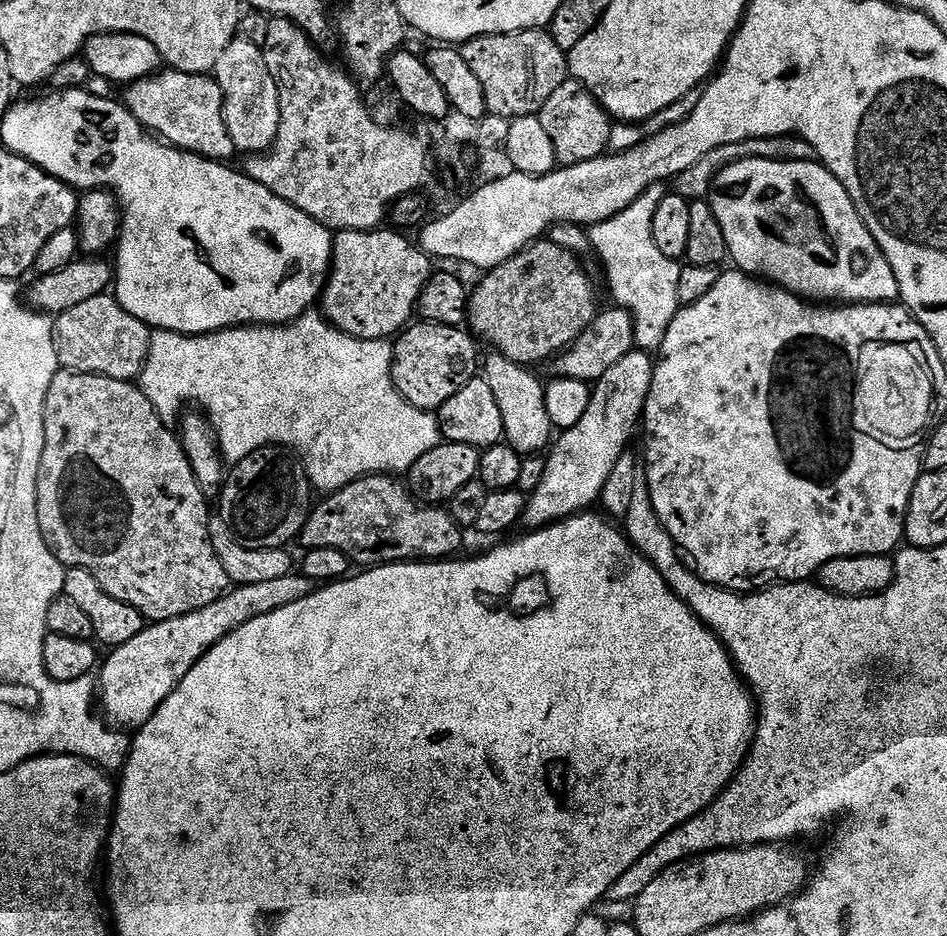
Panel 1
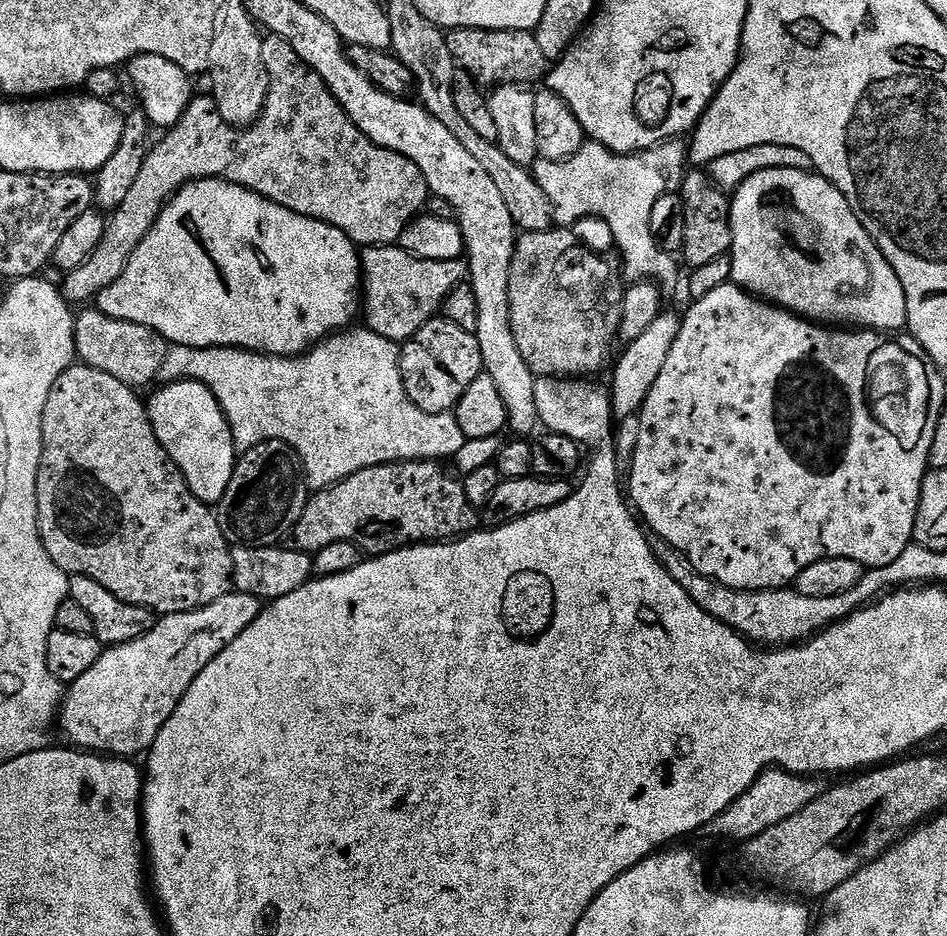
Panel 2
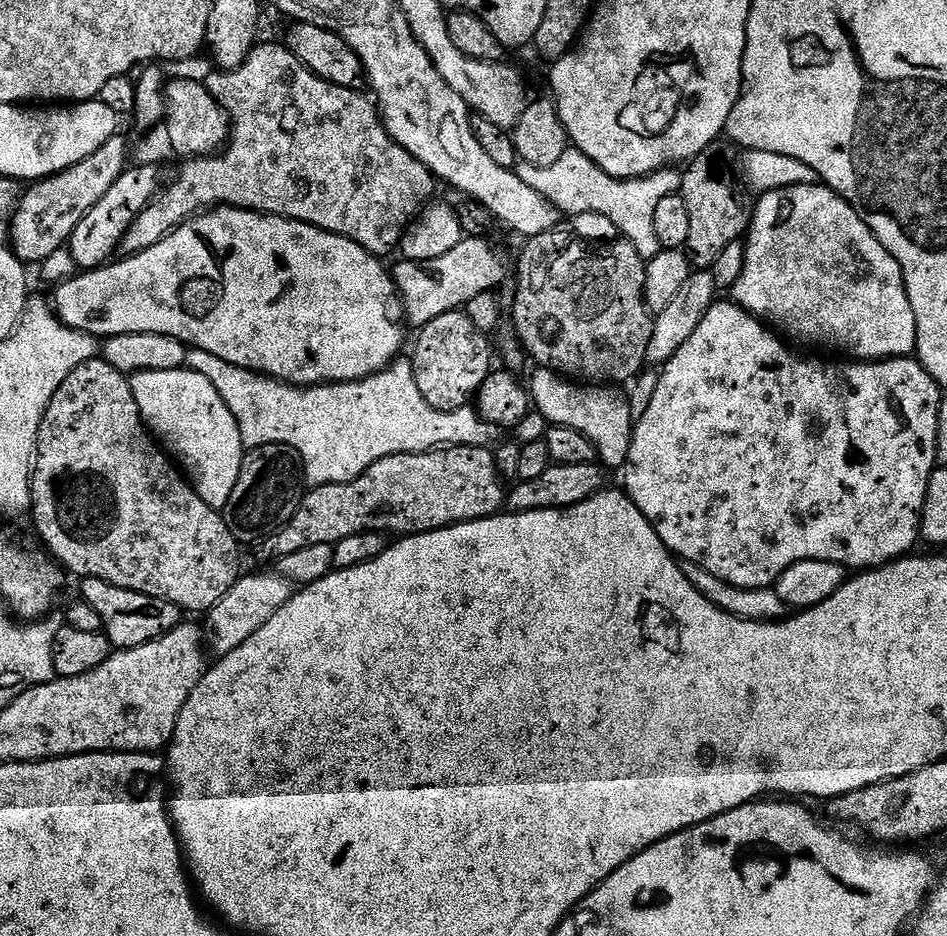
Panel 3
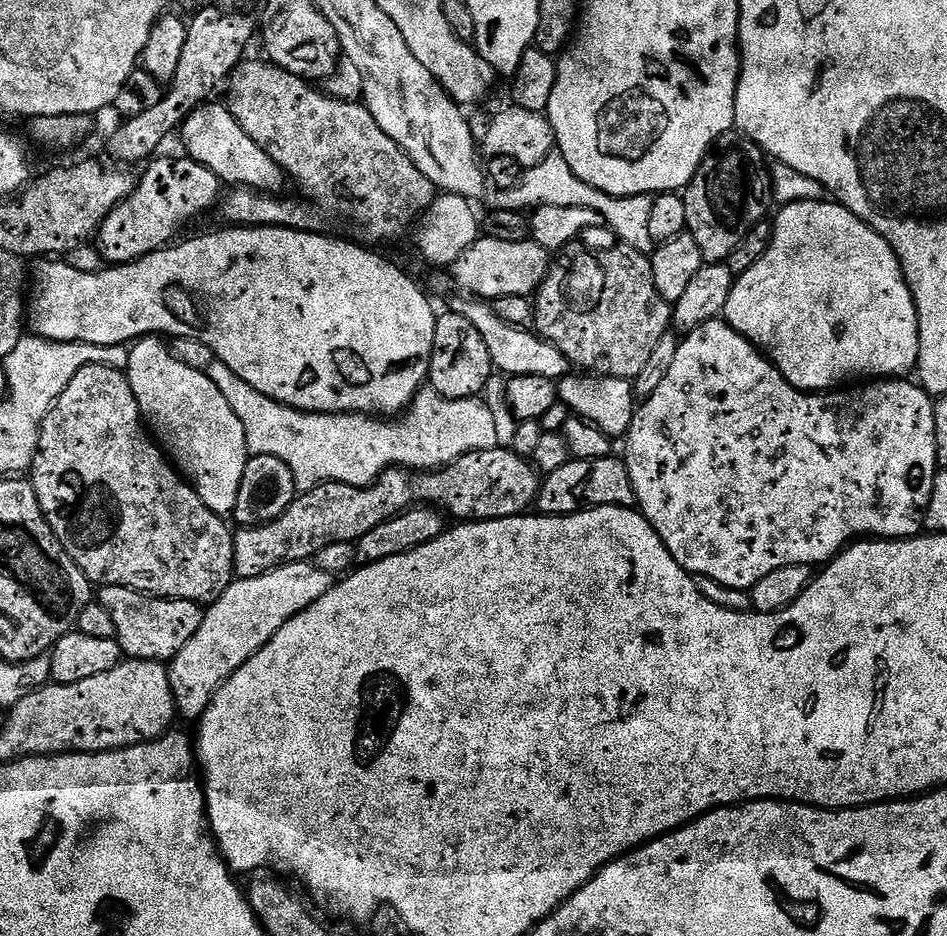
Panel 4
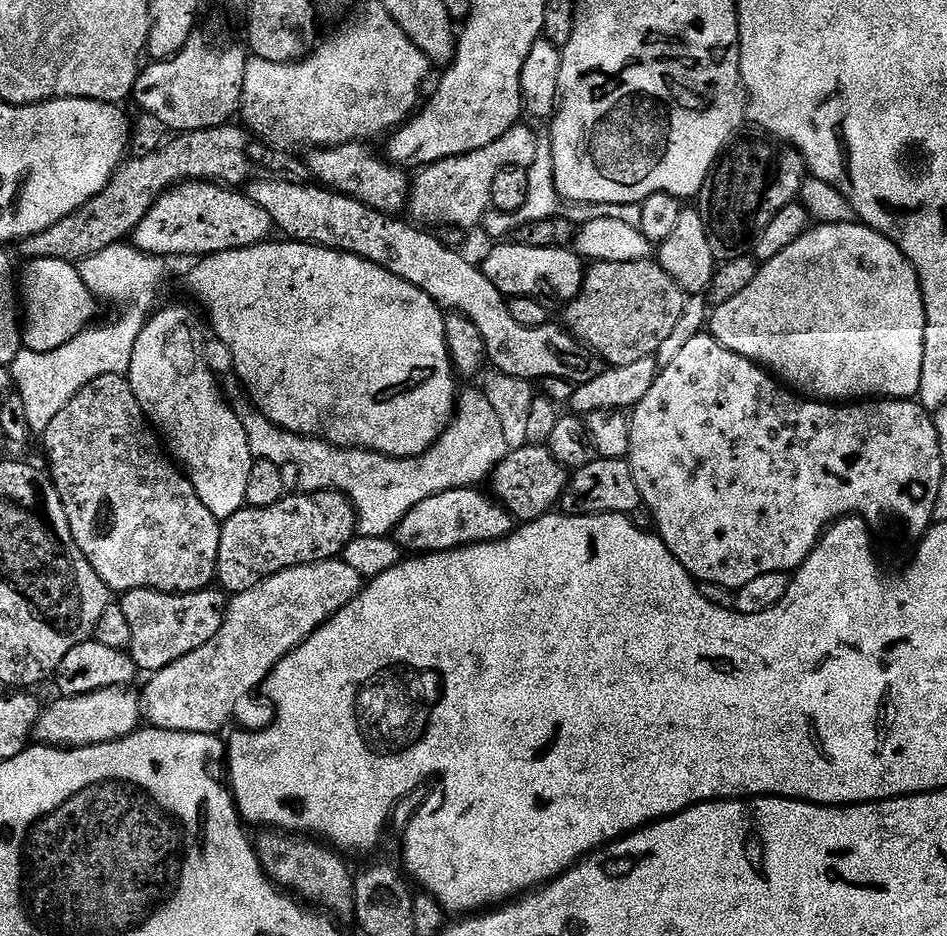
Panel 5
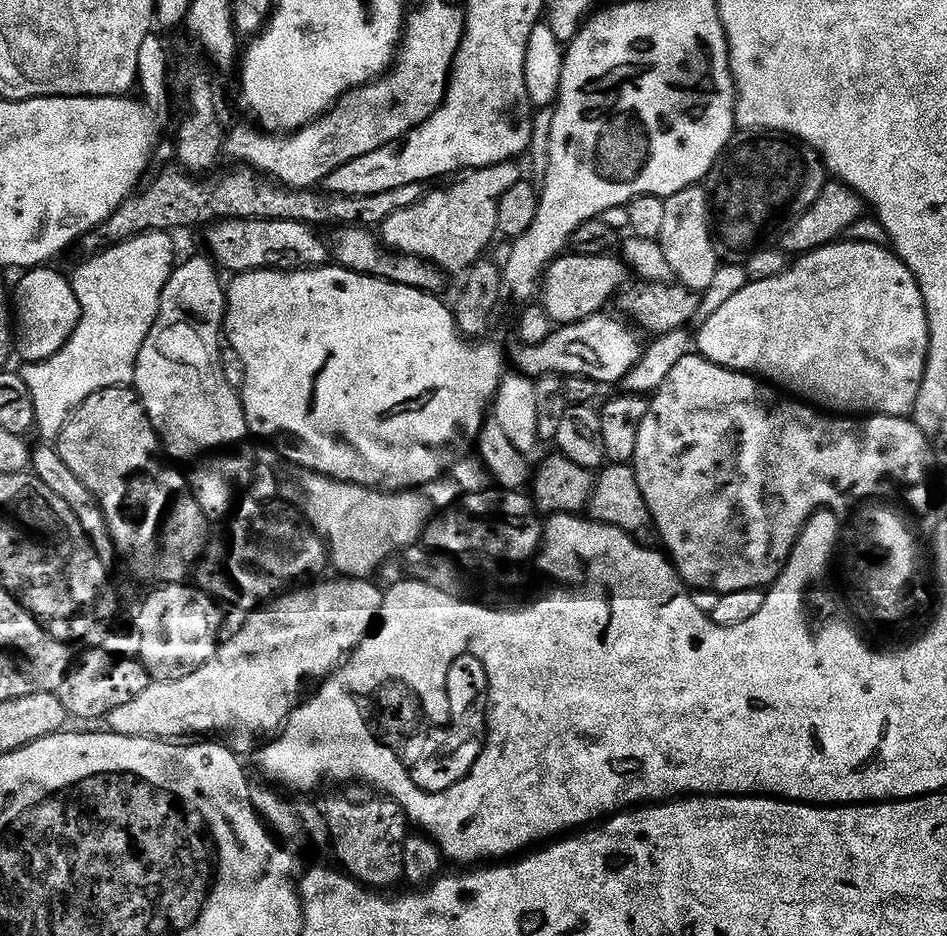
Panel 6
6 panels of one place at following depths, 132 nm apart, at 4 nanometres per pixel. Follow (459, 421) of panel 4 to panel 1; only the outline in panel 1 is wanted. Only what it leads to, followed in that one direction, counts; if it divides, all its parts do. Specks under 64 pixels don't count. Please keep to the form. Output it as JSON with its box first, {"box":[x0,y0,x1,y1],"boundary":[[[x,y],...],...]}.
{"box":[138,310,442,494],"boundary":[[[309,310],[290,324],[274,324],[271,326],[245,326],[242,328],[227,328],[221,332],[211,332],[201,336],[187,336],[177,332],[153,331],[148,357],[138,377],[138,386],[150,398],[150,402],[158,410],[165,424],[172,426],[177,423],[176,415],[183,410],[184,404],[201,404],[206,413],[213,432],[216,433],[216,443],[220,445],[220,454],[229,465],[237,464],[254,454],[260,448],[269,446],[283,446],[291,450],[304,465],[304,473],[308,476],[308,483],[317,493],[327,494],[337,492],[350,482],[361,480],[364,476],[377,474],[406,474],[422,458],[422,454],[430,454],[442,443],[439,419],[431,412],[424,412],[420,408],[410,406],[406,398],[402,398],[400,391],[392,381],[392,344],[388,340],[359,340],[342,330],[338,330],[324,319],[319,311]]]}

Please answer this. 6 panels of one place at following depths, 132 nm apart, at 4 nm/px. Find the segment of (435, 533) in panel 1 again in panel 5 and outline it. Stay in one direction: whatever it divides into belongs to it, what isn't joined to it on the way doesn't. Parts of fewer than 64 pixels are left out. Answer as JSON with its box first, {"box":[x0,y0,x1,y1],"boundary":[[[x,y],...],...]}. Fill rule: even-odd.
{"box":[216,443,569,593],"boundary":[[[527,443],[524,448],[509,451],[508,457],[492,471],[490,492],[508,509],[513,521],[527,522],[549,515],[559,505],[569,477],[569,469],[556,461],[549,448]],[[329,490],[295,495],[285,495],[274,506],[245,506],[221,523],[216,580],[225,593],[245,592],[294,566],[337,559],[357,535],[356,505],[345,493]]]}

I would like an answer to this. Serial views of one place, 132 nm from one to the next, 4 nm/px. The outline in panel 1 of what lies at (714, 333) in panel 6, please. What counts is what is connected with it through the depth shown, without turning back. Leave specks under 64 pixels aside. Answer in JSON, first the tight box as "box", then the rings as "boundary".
{"box":[710,157,899,304],"boundary":[[[748,157],[726,165],[716,175],[710,191],[710,203],[726,234],[731,263],[739,271],[767,283],[785,288],[809,302],[845,304],[886,304],[899,297],[898,278],[882,254],[874,234],[862,222],[846,186],[834,178],[830,169],[812,161],[767,160]]]}

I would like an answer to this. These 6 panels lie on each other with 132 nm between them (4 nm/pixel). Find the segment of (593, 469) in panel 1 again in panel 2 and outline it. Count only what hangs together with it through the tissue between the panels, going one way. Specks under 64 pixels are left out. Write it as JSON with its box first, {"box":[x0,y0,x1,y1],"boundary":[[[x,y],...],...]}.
{"box":[610,310,681,421],"boundary":[[[668,310],[661,311],[658,318],[654,318],[654,323],[642,333],[638,338],[634,338],[634,342],[630,342],[623,349],[625,352],[621,354],[615,361],[612,372],[612,384],[610,383],[610,391],[612,394],[612,414],[617,421],[625,420],[631,416],[637,415],[640,407],[646,402],[646,394],[650,394],[650,386],[654,386],[655,380],[658,379],[658,374],[662,374],[662,366],[666,362],[666,357],[670,354],[670,349],[674,347],[674,338],[678,338],[678,330],[680,329],[681,317],[675,316],[674,313]]]}

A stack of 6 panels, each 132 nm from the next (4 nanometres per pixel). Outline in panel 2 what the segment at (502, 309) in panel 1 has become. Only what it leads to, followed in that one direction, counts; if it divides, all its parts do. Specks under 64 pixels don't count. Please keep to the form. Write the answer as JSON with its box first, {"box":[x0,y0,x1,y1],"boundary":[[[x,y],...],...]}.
{"box":[510,226,625,377],"boundary":[[[553,226],[544,232],[523,233],[517,239],[514,262],[510,266],[512,333],[518,342],[518,350],[522,350],[522,358],[526,358],[526,366],[530,366],[537,377],[595,377],[595,372],[609,367],[613,359],[612,347],[618,344],[620,323],[624,317],[625,281],[617,265],[615,268],[606,257],[579,244],[572,232],[575,231],[564,226]]]}

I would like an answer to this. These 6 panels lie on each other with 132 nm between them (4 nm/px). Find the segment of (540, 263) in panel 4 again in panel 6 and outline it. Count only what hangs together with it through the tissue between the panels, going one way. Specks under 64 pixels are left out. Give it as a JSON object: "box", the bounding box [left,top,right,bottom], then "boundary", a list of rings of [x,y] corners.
{"box":[542,254,629,326],"boundary":[[[561,254],[556,257],[548,266],[542,281],[542,303],[550,318],[560,326],[565,324],[575,324],[578,320],[585,320],[587,316],[594,316],[605,311],[608,299],[615,297],[629,283],[629,269],[623,259],[615,255],[605,254],[602,256],[581,256],[579,254]]]}

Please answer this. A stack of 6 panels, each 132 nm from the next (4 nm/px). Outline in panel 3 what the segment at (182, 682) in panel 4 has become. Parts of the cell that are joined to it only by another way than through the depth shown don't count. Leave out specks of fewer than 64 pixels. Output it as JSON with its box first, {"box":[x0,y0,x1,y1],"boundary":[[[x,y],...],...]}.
{"box":[206,574,294,657],"boundary":[[[279,574],[273,576],[241,575],[236,585],[225,594],[218,603],[207,613],[208,628],[206,627],[206,644],[209,649],[216,651],[217,657],[230,654],[254,634],[270,618],[274,618],[276,611],[294,595],[292,581]]]}

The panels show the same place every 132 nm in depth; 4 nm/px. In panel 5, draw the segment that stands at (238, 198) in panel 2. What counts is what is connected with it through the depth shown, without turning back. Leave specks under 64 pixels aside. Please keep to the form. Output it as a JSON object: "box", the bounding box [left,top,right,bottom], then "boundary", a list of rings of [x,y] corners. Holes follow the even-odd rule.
{"box":[18,238,458,460],"boundary":[[[272,238],[249,248],[226,250],[213,256],[205,256],[193,264],[196,265],[188,276],[188,288],[196,295],[195,303],[206,313],[210,328],[212,323],[212,328],[216,331],[213,332],[215,339],[230,346],[230,354],[234,354],[234,374],[243,384],[244,391],[248,393],[257,410],[282,430],[299,436],[315,436],[316,439],[326,440],[337,448],[367,448],[373,452],[381,452],[384,456],[409,460],[411,456],[420,456],[430,450],[440,439],[440,433],[445,432],[452,423],[458,399],[458,377],[452,360],[448,357],[445,313],[425,292],[418,290],[418,286],[390,274],[390,270],[366,258],[287,238]],[[54,258],[28,260],[24,273],[18,276],[18,292],[22,297],[22,344],[29,352],[58,350],[78,333],[85,331],[96,316],[98,297],[88,289],[75,263]]]}

